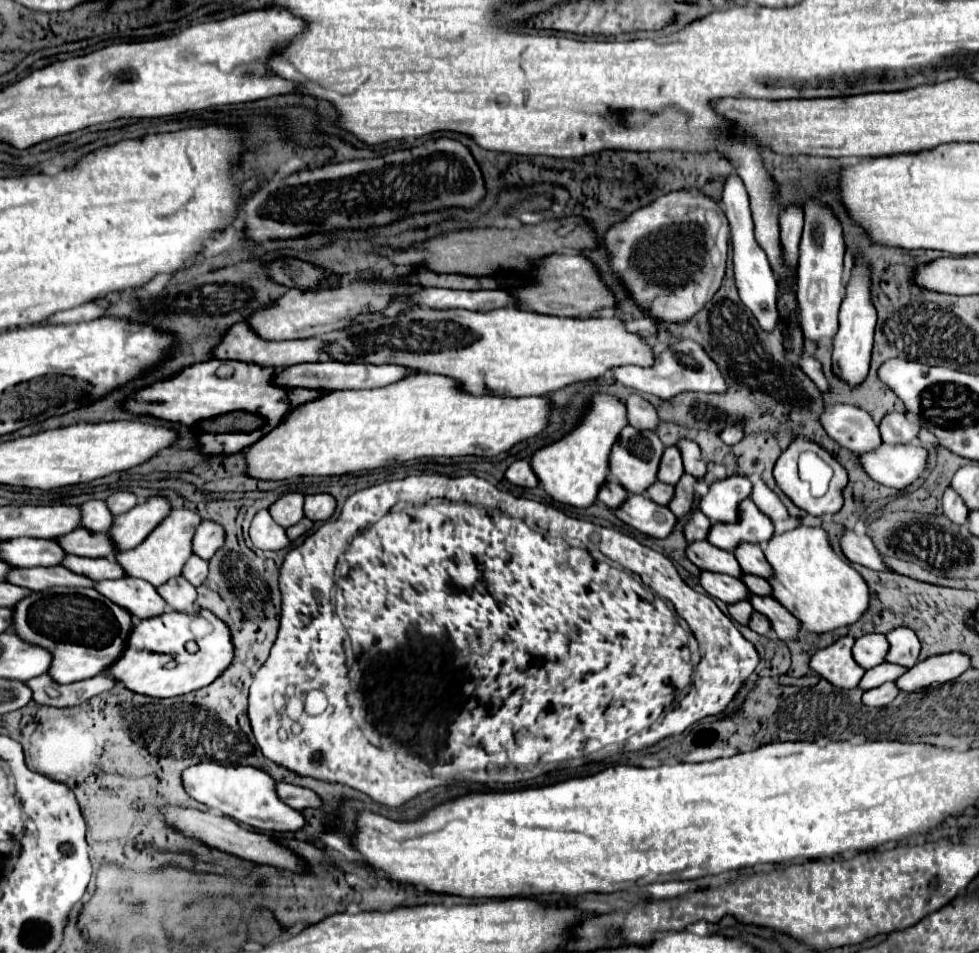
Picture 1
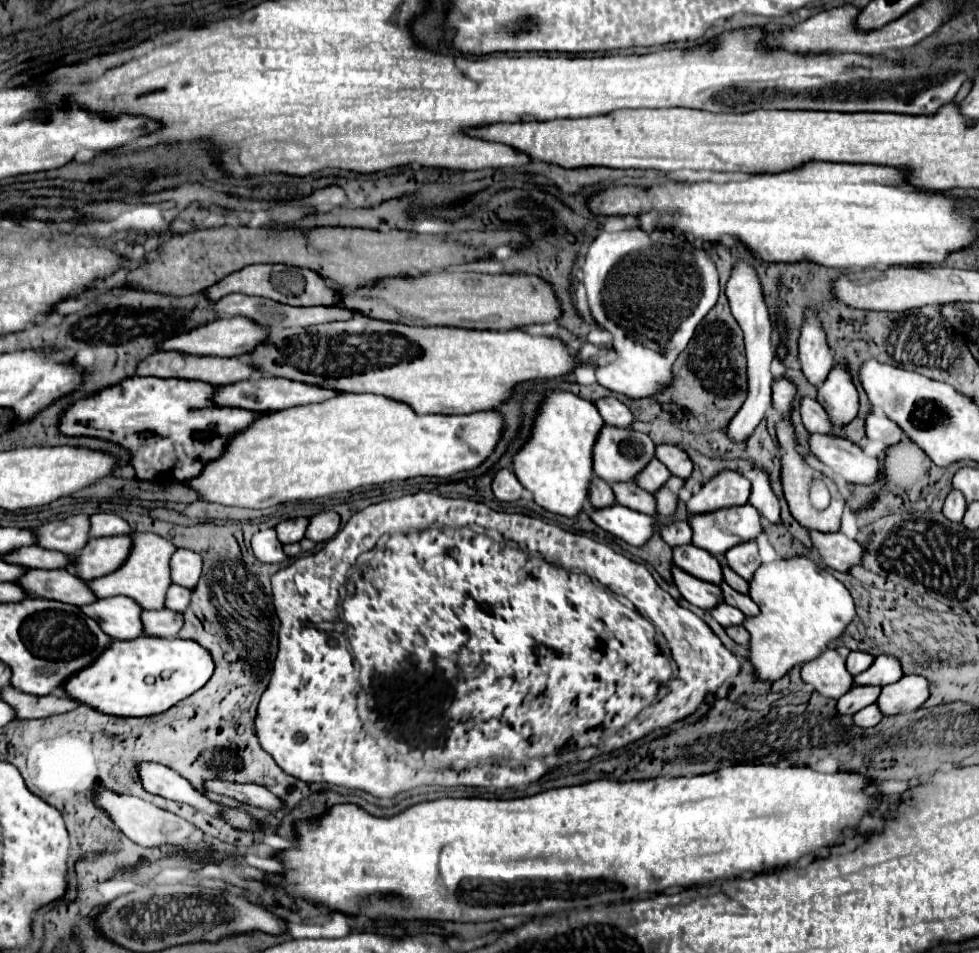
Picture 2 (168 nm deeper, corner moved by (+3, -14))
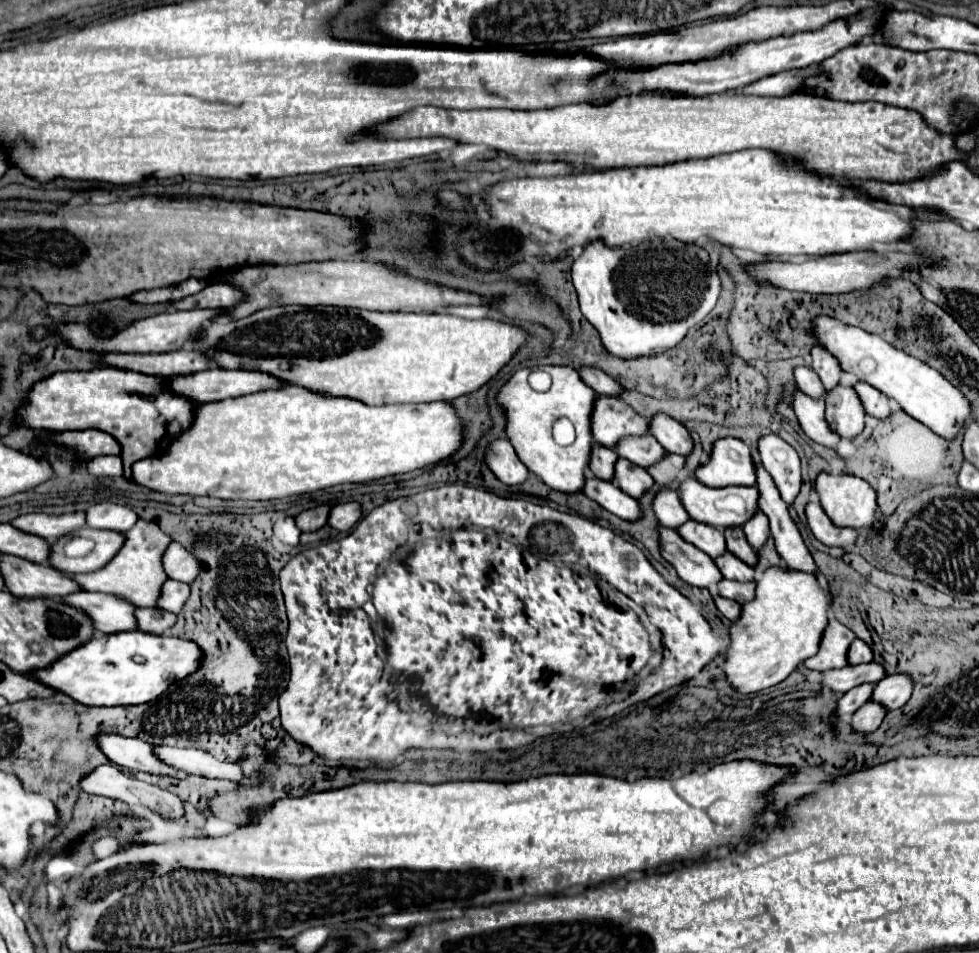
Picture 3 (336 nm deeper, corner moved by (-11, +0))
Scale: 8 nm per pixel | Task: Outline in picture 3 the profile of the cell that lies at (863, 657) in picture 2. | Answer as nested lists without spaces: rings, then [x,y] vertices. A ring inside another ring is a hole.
[[[853,640],[849,650],[847,650],[847,662],[851,666],[855,666],[855,664],[867,664],[871,660],[873,660],[871,658],[871,648],[861,640]]]

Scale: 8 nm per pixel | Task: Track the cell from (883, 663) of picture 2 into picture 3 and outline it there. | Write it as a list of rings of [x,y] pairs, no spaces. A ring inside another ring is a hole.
[[[875,662],[869,664],[859,664],[859,666],[845,666],[839,670],[827,670],[823,672],[821,684],[831,688],[833,692],[845,694],[847,690],[865,684],[865,682],[879,682],[879,678],[885,678],[883,666],[875,666]]]

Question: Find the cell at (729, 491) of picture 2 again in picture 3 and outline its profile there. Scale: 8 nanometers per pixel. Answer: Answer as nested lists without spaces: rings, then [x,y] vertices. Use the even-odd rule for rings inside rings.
[[[721,438],[713,444],[713,450],[711,450],[711,456],[709,456],[709,462],[707,464],[701,464],[697,470],[695,470],[695,478],[711,488],[723,488],[723,486],[755,486],[755,454],[753,450],[737,440],[737,438]]]

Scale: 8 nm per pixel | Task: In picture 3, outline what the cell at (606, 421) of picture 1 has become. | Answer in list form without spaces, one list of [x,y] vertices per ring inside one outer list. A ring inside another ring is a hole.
[[[539,366],[539,368],[521,368],[517,370],[507,384],[497,392],[497,404],[505,414],[505,434],[513,444],[521,462],[537,474],[547,486],[561,492],[579,492],[585,482],[585,468],[589,466],[591,440],[591,410],[597,394],[579,378],[577,370],[569,366]],[[533,370],[545,370],[551,374],[553,384],[547,392],[535,392],[527,378]],[[557,418],[569,418],[575,426],[577,438],[571,446],[555,444],[551,436],[551,426]]]

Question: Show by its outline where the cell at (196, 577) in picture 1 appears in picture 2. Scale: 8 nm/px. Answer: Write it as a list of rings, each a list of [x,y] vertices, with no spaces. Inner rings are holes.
[[[173,584],[167,592],[167,600],[165,600],[165,608],[175,610],[175,612],[185,612],[185,608],[191,602],[191,588],[183,588],[179,584]]]

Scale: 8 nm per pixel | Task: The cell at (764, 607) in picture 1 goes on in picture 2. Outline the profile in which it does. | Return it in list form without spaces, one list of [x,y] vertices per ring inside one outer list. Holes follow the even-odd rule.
[[[721,582],[721,590],[723,590],[723,596],[725,596],[725,602],[729,602],[731,606],[739,608],[747,618],[755,618],[759,616],[759,606],[745,594],[739,594],[735,592],[733,588],[729,588],[729,584]]]

